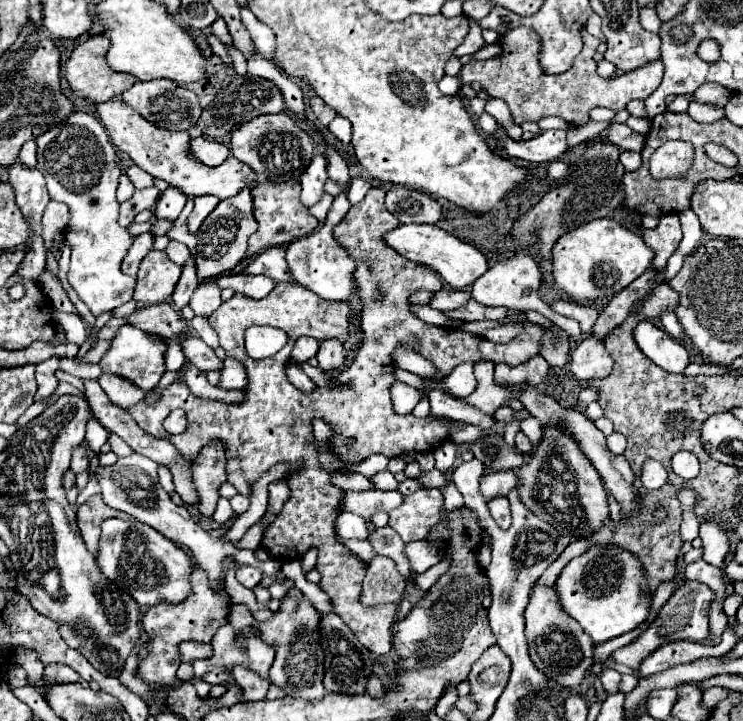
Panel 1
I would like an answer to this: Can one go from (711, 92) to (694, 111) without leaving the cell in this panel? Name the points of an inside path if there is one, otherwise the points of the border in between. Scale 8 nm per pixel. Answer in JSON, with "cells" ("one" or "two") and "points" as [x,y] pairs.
{"cells":"two","points":[[692,99],[702,103],[713,104],[713,106],[724,106]]}

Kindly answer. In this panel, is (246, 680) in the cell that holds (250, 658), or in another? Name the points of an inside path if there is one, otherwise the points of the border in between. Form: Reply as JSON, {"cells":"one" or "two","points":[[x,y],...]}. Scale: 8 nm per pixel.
{"cells":"two","points":[[231,670],[234,669],[234,667],[242,666],[246,669],[249,669],[250,671],[253,671],[262,679],[269,681]]}

